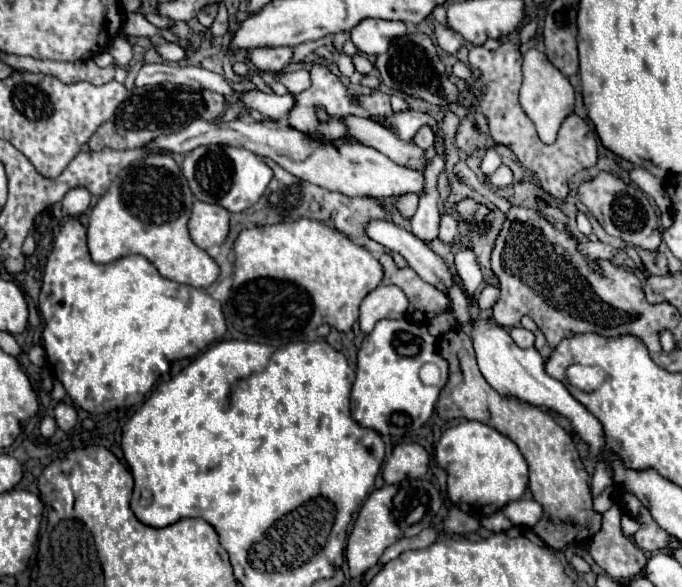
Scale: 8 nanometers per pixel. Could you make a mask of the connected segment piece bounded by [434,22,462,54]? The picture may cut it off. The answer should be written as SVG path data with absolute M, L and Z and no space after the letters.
M434 22L434 32L438 38L438 46L448 52L448 54L458 54L458 50L462 48L462 40L456 38L452 32L448 32L446 28L442 28L438 22Z

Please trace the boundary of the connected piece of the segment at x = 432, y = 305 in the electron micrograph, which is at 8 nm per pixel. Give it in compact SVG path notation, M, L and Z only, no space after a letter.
M390 254L380 256L380 264L384 266L384 284L394 284L410 300L408 318L418 324L426 324L436 314L448 310L448 296L434 286L426 284L412 268L398 268Z

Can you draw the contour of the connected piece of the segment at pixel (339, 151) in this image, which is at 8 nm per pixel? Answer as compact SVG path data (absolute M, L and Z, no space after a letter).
M240 118L232 122L194 120L190 126L174 134L156 138L154 142L148 144L148 148L188 154L190 150L204 146L204 144L226 144L226 146L246 148L258 156L272 158L284 170L292 172L294 176L302 180L324 186L328 190L342 192L346 196L394 198L394 196L404 196L406 192L414 192L414 194L424 192L422 172L394 164L388 156L382 156L378 150L368 148L360 142L350 142L348 138L326 140L324 136L306 136L306 132L298 132L296 128L290 128L290 124L280 122L280 120L262 120L262 122L256 122L256 120L246 122Z

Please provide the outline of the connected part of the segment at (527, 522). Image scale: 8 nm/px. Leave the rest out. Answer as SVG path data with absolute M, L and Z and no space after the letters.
M514 500L502 508L504 516L514 526L534 526L542 516L542 506L536 500Z

